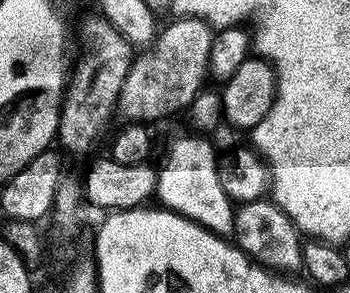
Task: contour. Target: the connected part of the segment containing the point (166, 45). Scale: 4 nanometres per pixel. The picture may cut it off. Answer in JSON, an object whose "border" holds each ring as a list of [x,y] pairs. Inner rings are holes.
{"border":[[[186,18],[172,21],[173,25],[166,28],[156,38],[156,42],[147,51],[141,52],[140,58],[132,65],[132,70],[126,73],[121,87],[118,113],[128,123],[149,123],[160,121],[163,117],[172,117],[175,113],[191,110],[194,99],[205,88],[204,80],[209,80],[209,65],[211,63],[211,47],[214,30],[206,21]]]}

